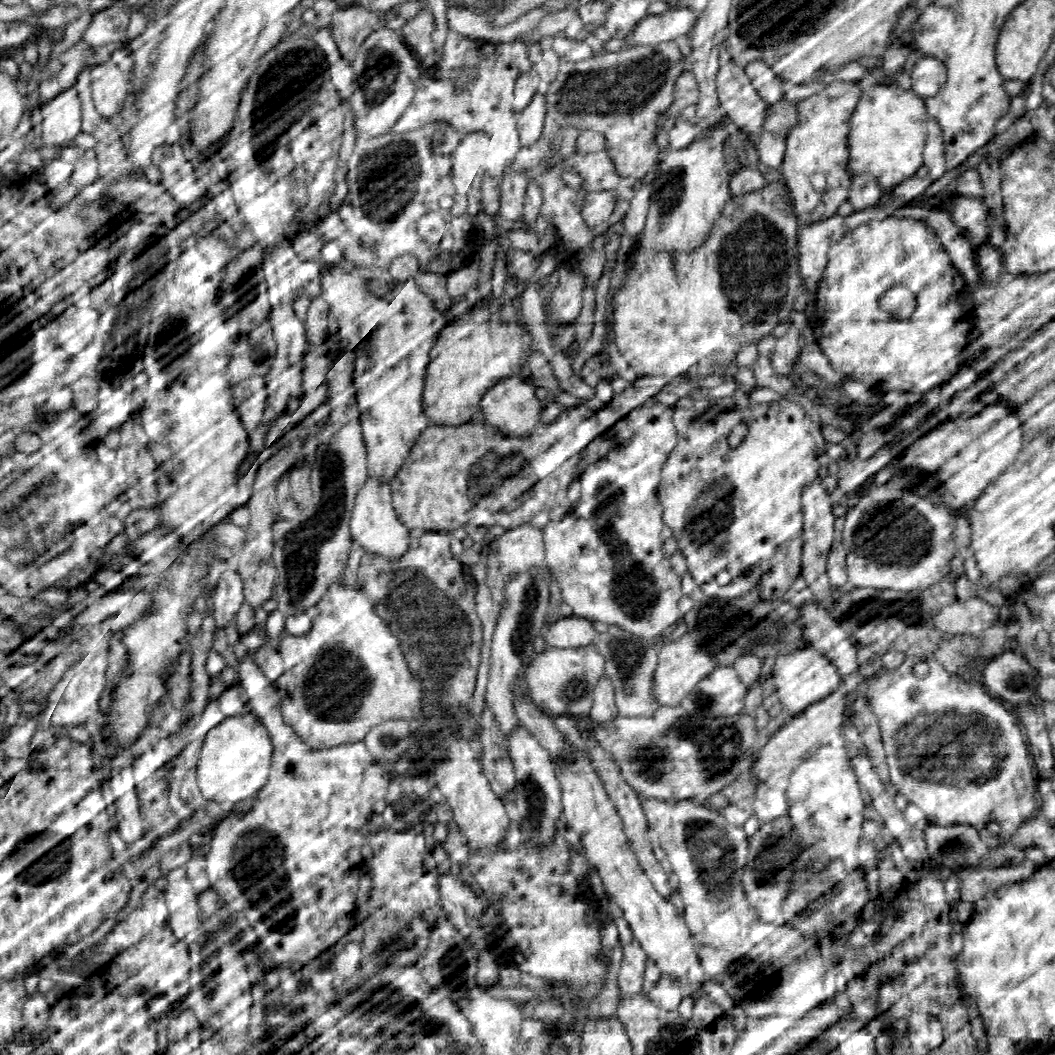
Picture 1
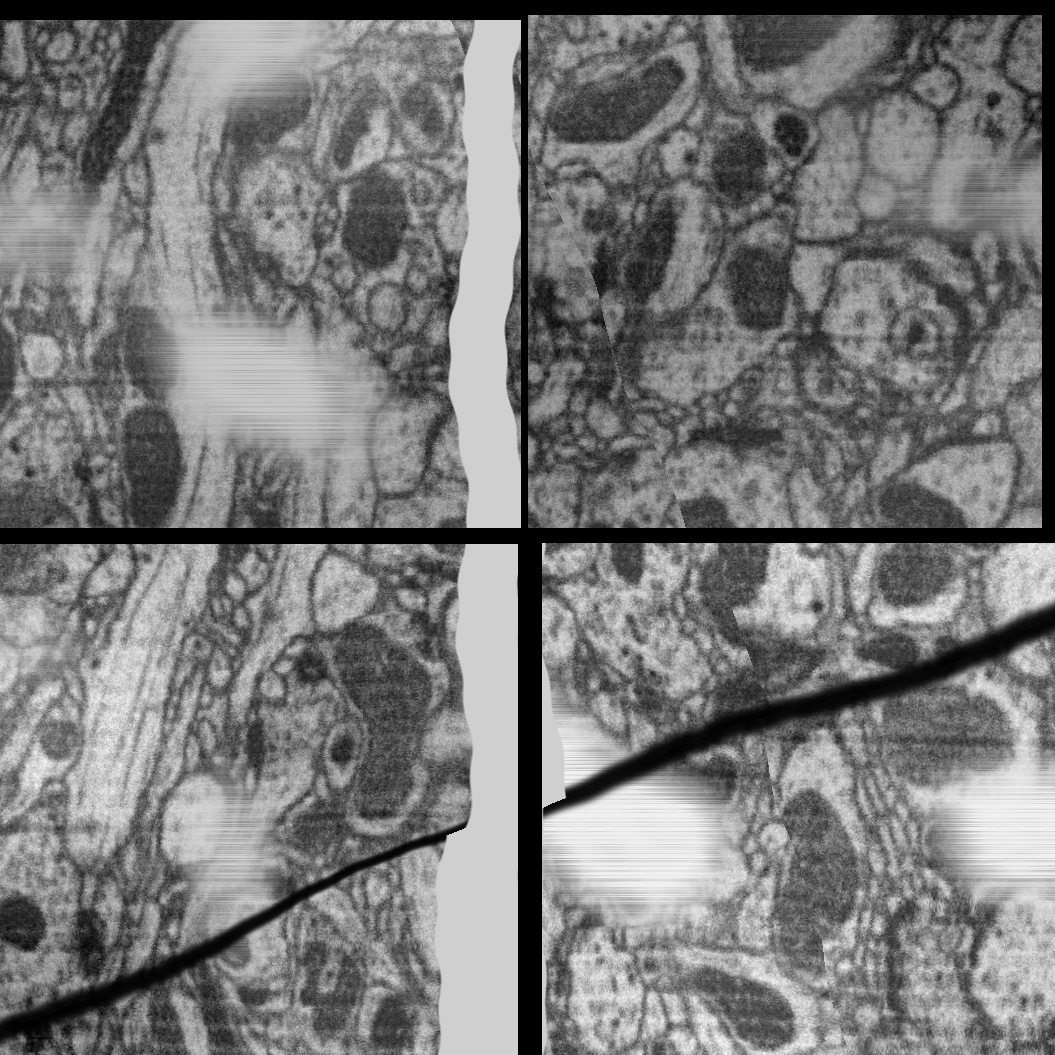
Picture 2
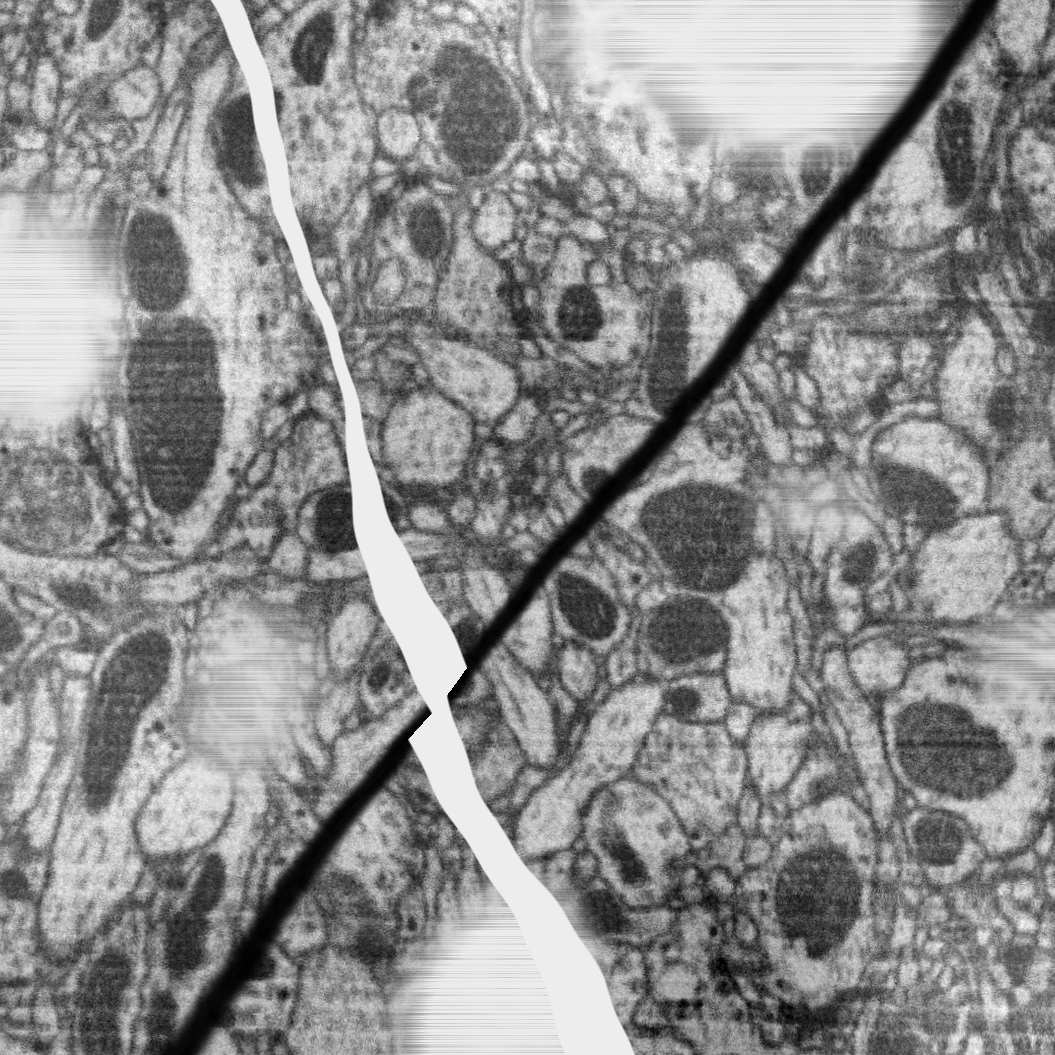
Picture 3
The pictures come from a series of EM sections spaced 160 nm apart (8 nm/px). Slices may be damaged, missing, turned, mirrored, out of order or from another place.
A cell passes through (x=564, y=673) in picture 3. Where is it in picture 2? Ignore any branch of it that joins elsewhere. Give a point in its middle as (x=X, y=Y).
(x=609, y=707)

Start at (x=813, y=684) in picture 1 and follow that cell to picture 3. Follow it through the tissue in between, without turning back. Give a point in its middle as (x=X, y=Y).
(x=778, y=744)

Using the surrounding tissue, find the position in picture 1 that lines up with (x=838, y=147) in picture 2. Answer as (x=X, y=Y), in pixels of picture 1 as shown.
(x=831, y=130)

